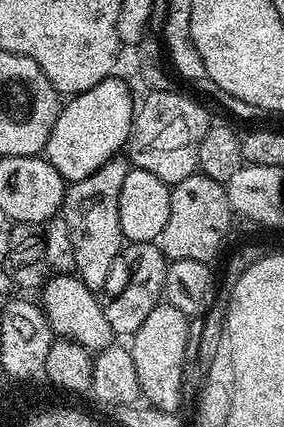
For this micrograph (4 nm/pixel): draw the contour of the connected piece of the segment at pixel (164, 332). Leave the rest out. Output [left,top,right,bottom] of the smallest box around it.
[129,304,192,411]

